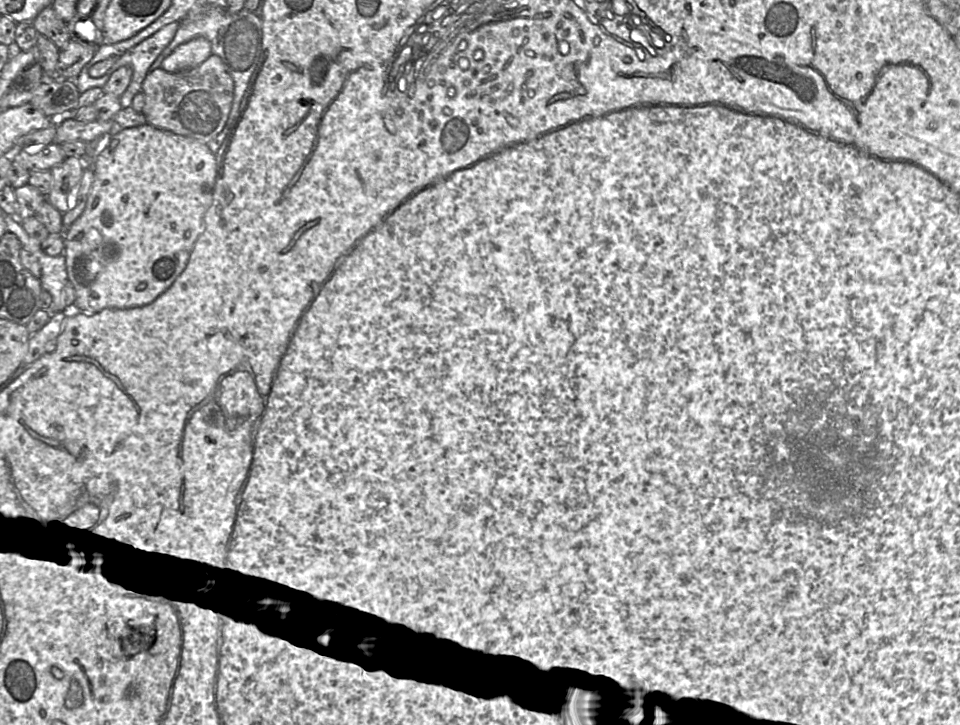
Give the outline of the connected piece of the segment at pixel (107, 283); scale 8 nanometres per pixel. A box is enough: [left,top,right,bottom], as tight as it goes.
[64,123,216,313]

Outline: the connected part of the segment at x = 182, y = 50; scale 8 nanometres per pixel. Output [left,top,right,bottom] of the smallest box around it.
[161,37,212,73]

